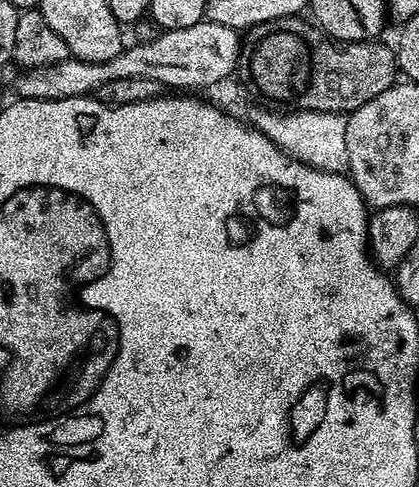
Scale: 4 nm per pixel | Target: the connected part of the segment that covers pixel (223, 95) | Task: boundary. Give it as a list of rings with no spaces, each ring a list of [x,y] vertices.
[[[231,76],[224,80],[216,80],[216,84],[208,87],[209,101],[215,104],[230,102],[229,109],[237,117],[249,120],[254,129],[259,130],[264,136],[268,136],[268,140],[275,142],[291,158],[297,158],[299,162],[314,166],[317,170],[330,170],[333,174],[343,173],[347,169],[348,140],[346,139],[346,118],[343,115],[316,112],[315,110],[293,112],[279,112],[274,108],[258,110],[259,103],[252,97],[247,83],[245,81],[237,82],[236,79],[237,77]]]

